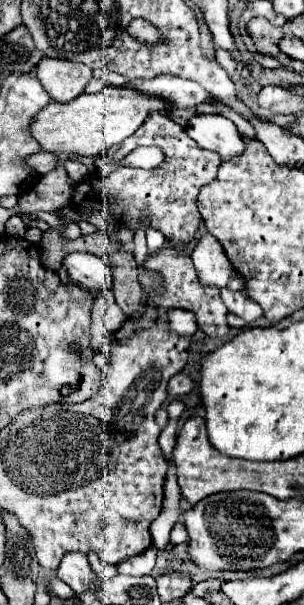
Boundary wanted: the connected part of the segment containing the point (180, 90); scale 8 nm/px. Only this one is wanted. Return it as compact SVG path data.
M157 75L153 79L133 79L129 87L141 91L143 95L161 95L161 99L177 103L179 109L195 107L199 103L207 103L213 99L213 95L207 93L195 81L185 81L173 75Z

